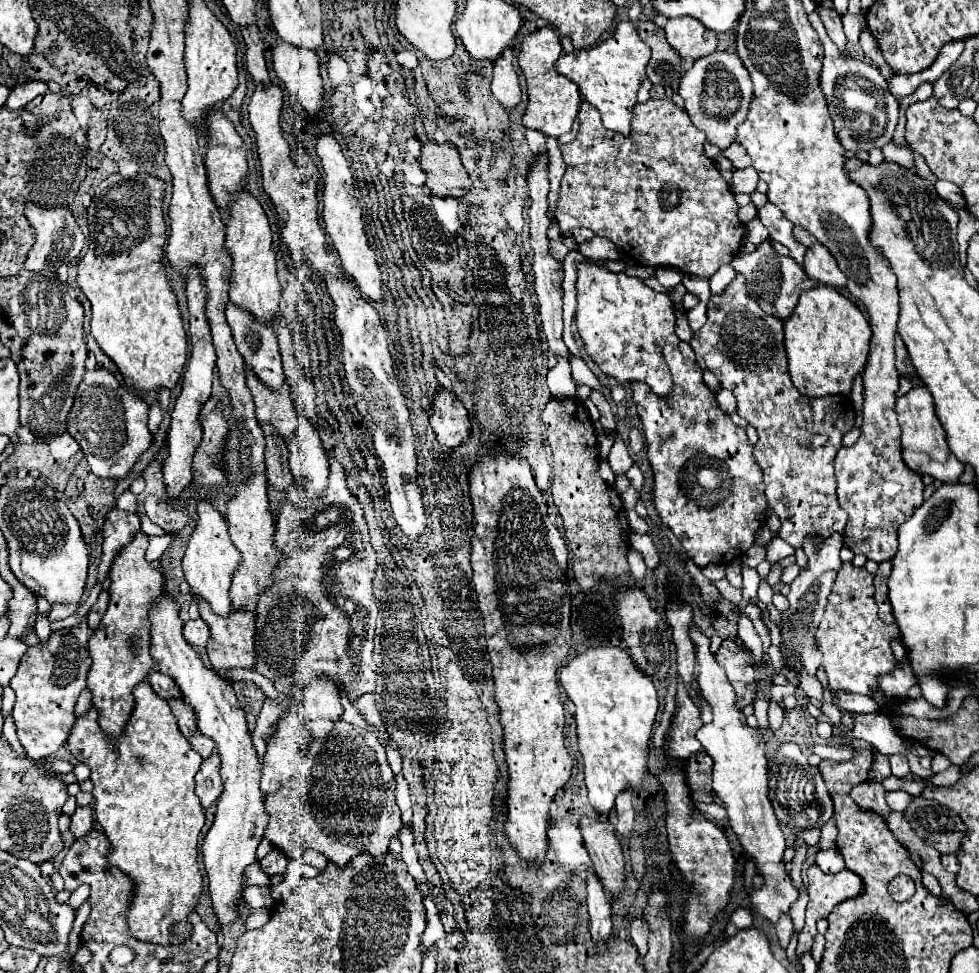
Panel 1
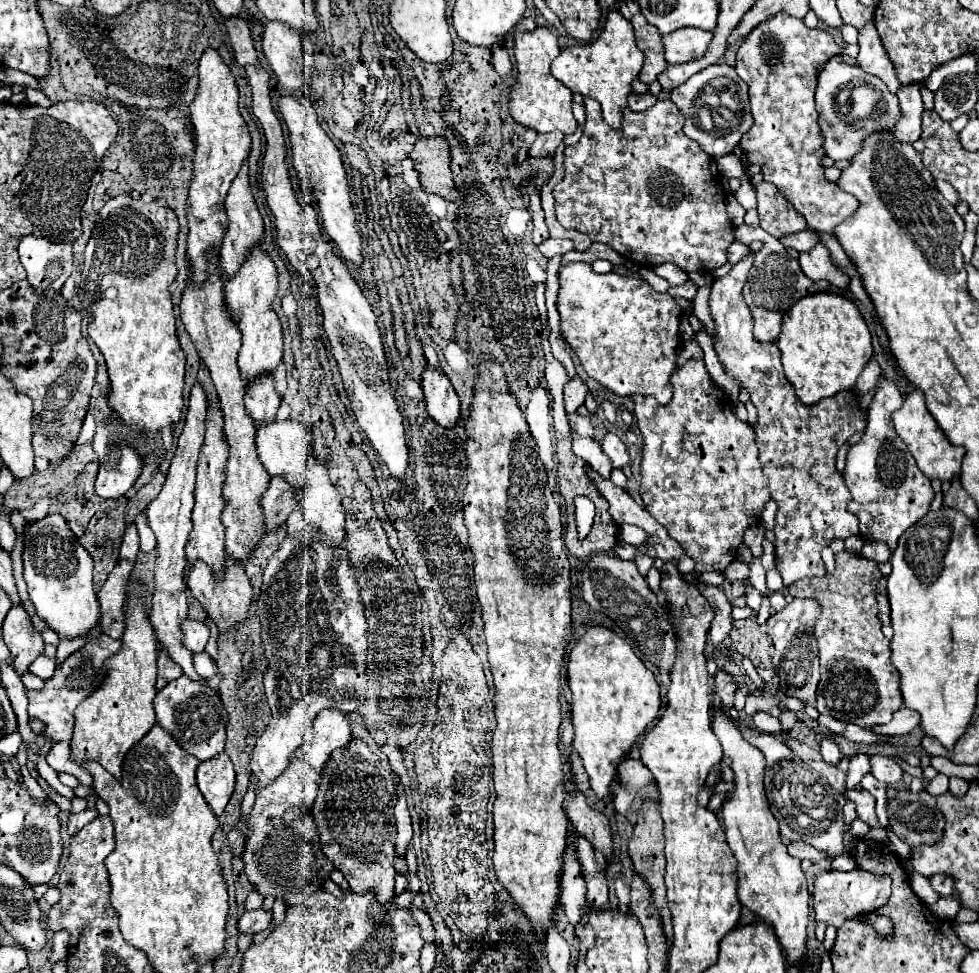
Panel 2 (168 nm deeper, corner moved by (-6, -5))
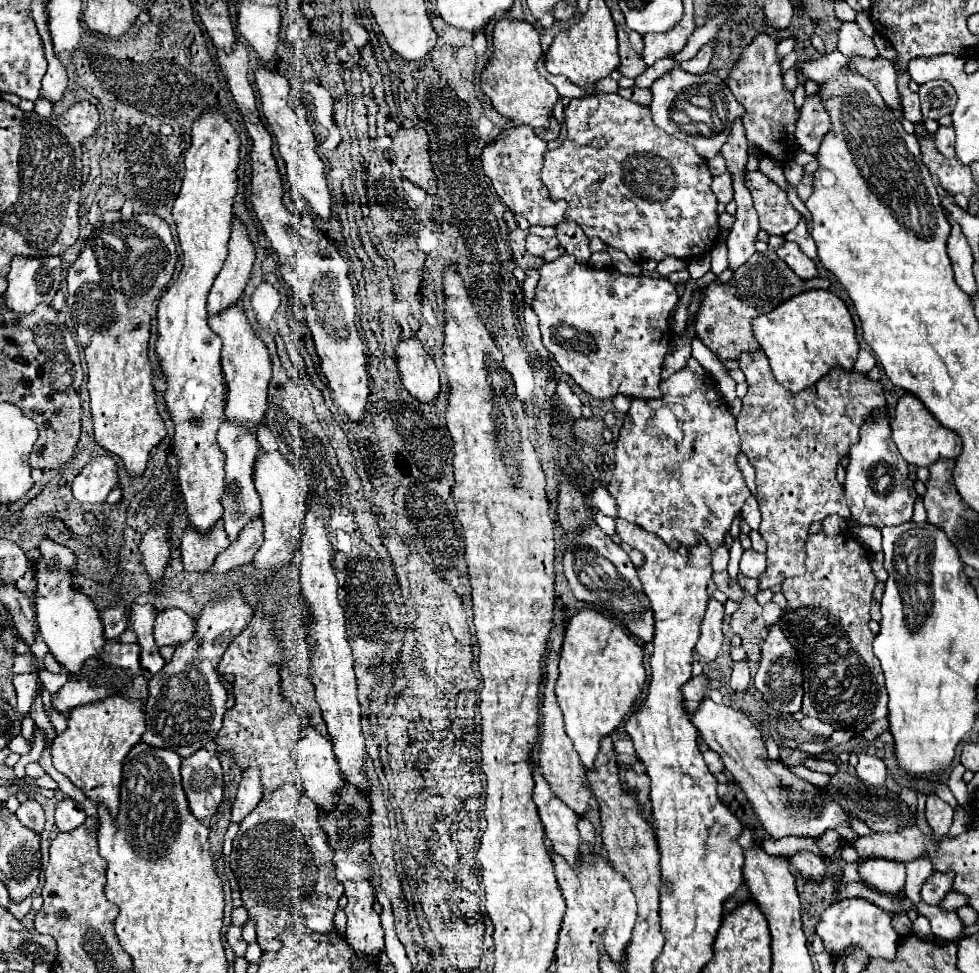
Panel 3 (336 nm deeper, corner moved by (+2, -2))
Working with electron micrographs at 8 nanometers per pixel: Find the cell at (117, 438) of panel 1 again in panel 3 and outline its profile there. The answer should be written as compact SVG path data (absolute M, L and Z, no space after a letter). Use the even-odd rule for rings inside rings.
M110 455L94 457L72 483L72 493L80 503L102 503L118 485L118 465Z

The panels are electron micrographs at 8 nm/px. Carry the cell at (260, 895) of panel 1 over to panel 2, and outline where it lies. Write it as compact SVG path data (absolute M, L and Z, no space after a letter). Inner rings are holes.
M262 908L258 910L252 910L252 912L246 912L240 916L238 920L238 930L242 934L256 934L256 932L264 932L268 928L272 920L272 914L270 912L264 912Z

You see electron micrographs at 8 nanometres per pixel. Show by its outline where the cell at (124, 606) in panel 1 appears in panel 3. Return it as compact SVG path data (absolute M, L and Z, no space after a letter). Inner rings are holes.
M108 695L96 703L70 709L68 727L52 743L54 767L64 773L94 803L104 803L112 815L118 811L122 761L144 733L144 703L124 695Z

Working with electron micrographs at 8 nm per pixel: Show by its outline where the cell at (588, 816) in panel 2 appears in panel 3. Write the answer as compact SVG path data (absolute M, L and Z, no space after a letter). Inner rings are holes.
M550 647L548 655L546 655L546 689L544 689L544 699L542 699L542 725L540 725L540 767L542 767L542 775L552 793L564 801L578 817L584 817L588 811L588 799L592 795L592 791L588 789L588 781L586 781L586 771L572 747L572 741L568 739L568 735L564 733L564 723L562 723L562 711L558 707L556 695L554 695L554 685L556 685L556 677L558 677L558 647Z

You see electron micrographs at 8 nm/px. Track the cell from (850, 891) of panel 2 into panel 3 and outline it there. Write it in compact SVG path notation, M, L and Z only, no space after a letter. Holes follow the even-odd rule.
M868 859L858 867L858 875L866 887L882 895L896 893L904 887L906 869L904 863L888 863L886 859Z

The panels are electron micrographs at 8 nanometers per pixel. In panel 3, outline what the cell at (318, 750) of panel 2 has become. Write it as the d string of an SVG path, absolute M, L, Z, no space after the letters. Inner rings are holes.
M314 725L304 727L300 731L300 739L296 743L294 749L294 757L298 763L298 771L302 775L304 781L304 791L308 797L312 797L316 801L318 807L332 811L334 809L334 793L342 787L342 779L340 779L340 769L336 763L336 755L334 755L334 743L328 737L322 737Z

